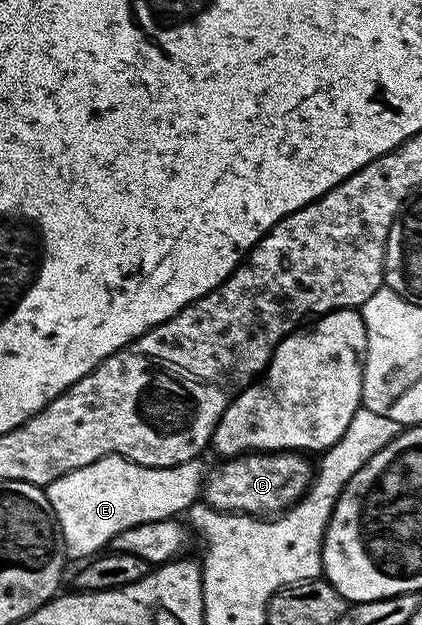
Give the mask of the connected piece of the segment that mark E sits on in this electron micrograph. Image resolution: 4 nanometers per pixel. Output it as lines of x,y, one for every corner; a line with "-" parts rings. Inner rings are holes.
106,455
104,459
98,459
81,469
73,469
57,477
57,481
47,484
45,490
63,534
66,558
90,560
100,554
110,544
111,539
117,537
117,533
125,533
125,529
133,529
133,525
145,525
145,521
161,521
182,516
187,508
196,503
203,490
205,470
203,471
201,464
199,459
191,459
188,463
172,467
146,467
129,461
123,455

